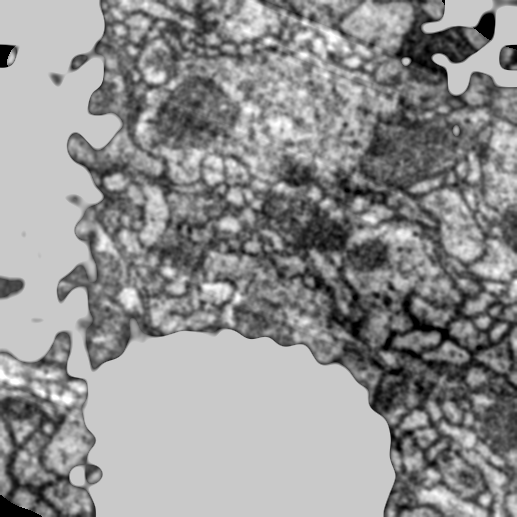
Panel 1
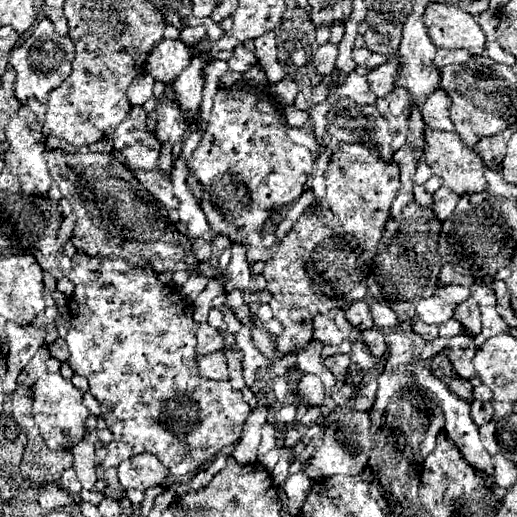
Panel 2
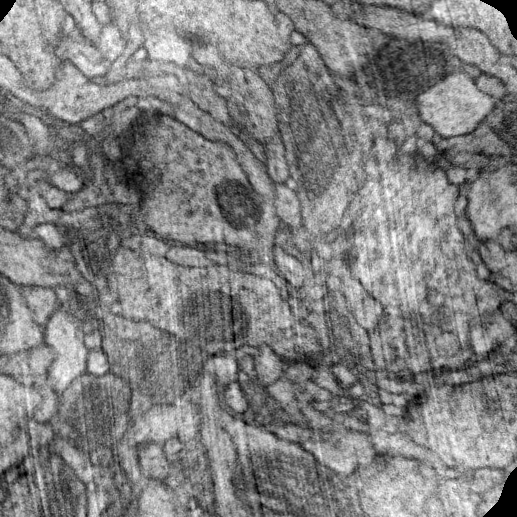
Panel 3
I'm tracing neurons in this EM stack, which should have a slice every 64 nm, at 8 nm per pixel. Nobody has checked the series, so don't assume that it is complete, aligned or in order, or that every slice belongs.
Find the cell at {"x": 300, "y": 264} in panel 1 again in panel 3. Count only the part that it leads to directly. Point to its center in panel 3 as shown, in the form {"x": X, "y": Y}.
{"x": 199, "y": 191}

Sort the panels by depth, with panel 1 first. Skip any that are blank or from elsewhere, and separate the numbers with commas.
1, 2, 3

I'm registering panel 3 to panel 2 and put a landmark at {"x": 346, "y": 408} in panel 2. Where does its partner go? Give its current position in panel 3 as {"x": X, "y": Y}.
{"x": 310, "y": 423}

